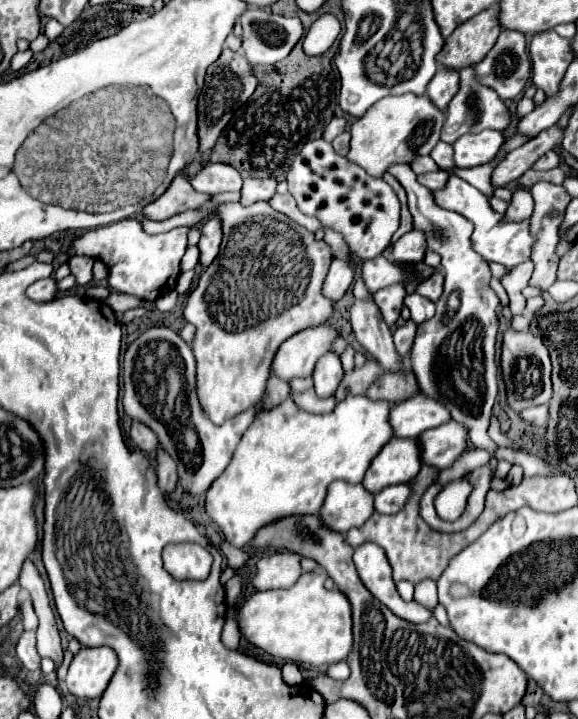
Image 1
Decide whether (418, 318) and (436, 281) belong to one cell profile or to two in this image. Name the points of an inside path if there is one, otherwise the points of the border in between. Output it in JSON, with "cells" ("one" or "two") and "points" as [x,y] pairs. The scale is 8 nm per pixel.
{"cells":"two","points":[[416,292],[418,292],[421,296],[425,296],[426,299],[431,300],[431,302],[436,303]]}

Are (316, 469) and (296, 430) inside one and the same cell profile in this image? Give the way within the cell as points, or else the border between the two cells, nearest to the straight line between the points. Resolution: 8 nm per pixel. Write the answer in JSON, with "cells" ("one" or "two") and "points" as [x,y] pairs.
{"cells":"one","points":[[313,449]]}

